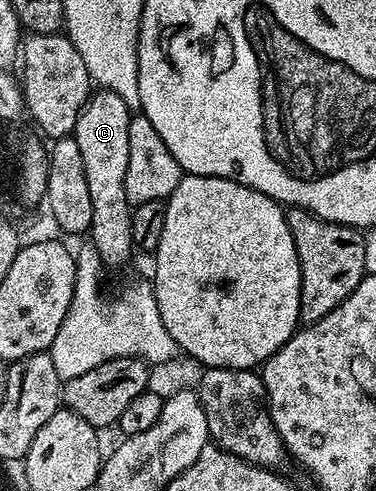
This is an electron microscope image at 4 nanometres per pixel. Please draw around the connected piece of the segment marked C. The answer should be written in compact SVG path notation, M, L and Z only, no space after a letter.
M97 89L90 94L89 99L85 102L85 107L81 110L81 116L79 121L75 125L73 130L72 139L79 145L79 153L83 156L83 169L87 173L87 190L91 192L91 225L89 226L88 234L93 235L91 239L91 245L101 255L102 264L108 265L109 263L113 267L117 267L120 263L125 263L129 259L129 254L134 254L135 248L133 246L133 207L127 201L125 196L125 178L127 177L127 129L129 128L129 120L131 118L131 108L125 104L123 97L119 97L119 93L111 93L104 89Z

